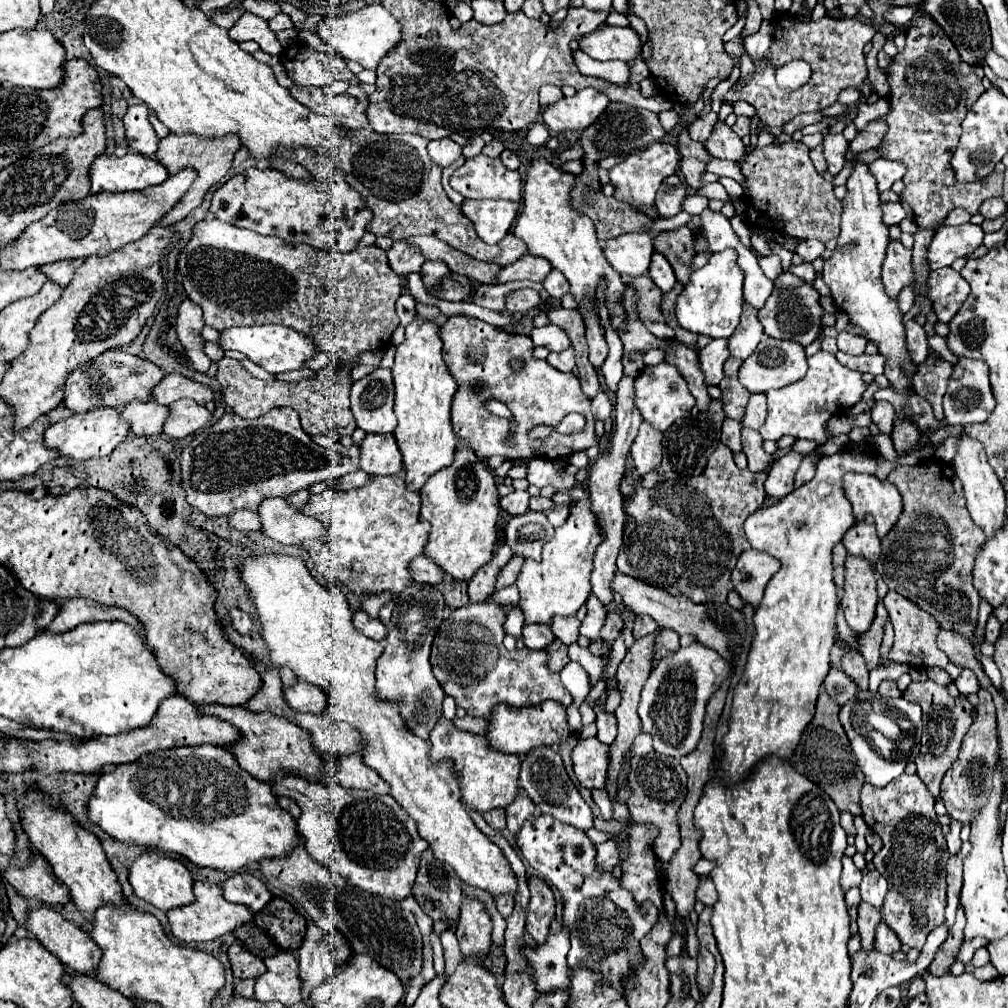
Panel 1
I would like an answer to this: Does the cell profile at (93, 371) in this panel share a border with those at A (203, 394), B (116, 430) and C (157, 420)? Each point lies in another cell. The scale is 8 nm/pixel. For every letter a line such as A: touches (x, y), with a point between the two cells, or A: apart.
A: touches (157, 385)
B: touches (99, 406)
C: touches (137, 399)

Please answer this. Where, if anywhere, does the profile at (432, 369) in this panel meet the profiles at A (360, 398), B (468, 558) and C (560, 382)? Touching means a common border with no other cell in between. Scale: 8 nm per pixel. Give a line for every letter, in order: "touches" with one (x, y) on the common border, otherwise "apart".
A: touches (393, 400)
B: touches (443, 467)
C: touches (452, 377)

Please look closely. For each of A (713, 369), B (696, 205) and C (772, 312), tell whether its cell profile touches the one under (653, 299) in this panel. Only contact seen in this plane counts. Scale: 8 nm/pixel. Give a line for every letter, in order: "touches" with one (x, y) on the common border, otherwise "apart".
A: apart
B: apart
C: apart

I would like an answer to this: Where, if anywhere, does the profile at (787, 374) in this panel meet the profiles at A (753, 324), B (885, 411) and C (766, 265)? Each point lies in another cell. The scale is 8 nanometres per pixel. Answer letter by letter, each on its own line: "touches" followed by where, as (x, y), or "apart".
A: touches (754, 348)
B: apart
C: apart

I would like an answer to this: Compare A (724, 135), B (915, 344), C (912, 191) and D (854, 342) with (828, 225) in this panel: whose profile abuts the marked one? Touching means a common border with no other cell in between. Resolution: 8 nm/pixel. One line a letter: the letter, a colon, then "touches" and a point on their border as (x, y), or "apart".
A: touches (745, 159)
B: apart
C: apart
D: apart

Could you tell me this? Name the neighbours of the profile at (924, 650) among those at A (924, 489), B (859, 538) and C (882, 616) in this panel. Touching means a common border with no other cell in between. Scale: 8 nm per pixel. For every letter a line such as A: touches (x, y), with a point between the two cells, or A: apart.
A: touches (917, 605)
B: apart
C: touches (886, 608)

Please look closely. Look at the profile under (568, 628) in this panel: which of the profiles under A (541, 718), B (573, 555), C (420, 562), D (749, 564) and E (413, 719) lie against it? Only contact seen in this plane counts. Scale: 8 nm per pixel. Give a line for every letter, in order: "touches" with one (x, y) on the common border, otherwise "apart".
A: apart
B: touches (561, 615)
C: apart
D: apart
E: apart

